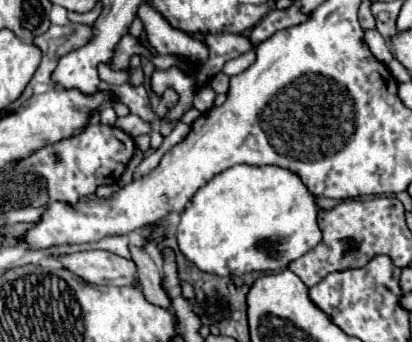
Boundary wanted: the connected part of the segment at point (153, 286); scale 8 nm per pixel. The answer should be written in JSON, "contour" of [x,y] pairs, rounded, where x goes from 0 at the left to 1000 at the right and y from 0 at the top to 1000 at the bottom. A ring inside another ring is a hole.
{"contour":[[[318,713],[313,731],[318,731],[318,760],[337,784],[337,830],[342,830],[342,848],[352,854],[352,865],[367,883],[381,883],[386,895],[410,901],[410,865],[391,842],[391,801],[381,789],[371,754],[352,737],[347,719],[323,719]]]}

